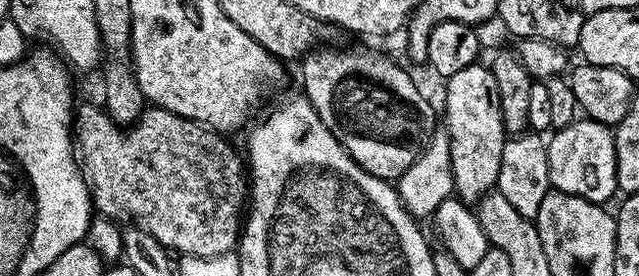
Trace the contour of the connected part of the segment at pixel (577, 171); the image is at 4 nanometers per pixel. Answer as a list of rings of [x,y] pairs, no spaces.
[[[584,118],[558,129],[554,135],[552,140],[546,141],[552,189],[606,205],[607,199],[617,192],[614,131],[606,124]]]

